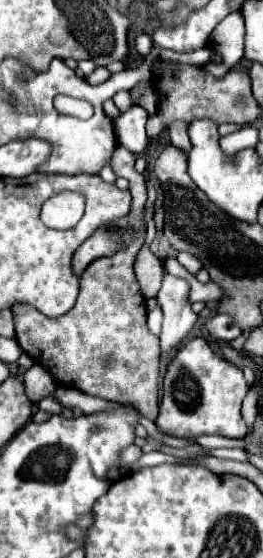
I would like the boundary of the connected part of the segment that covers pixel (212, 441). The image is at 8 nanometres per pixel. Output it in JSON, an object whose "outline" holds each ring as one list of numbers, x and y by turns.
{"outline":[[197,436,195,440,203,448,245,448,245,440,233,440,223,436]]}

